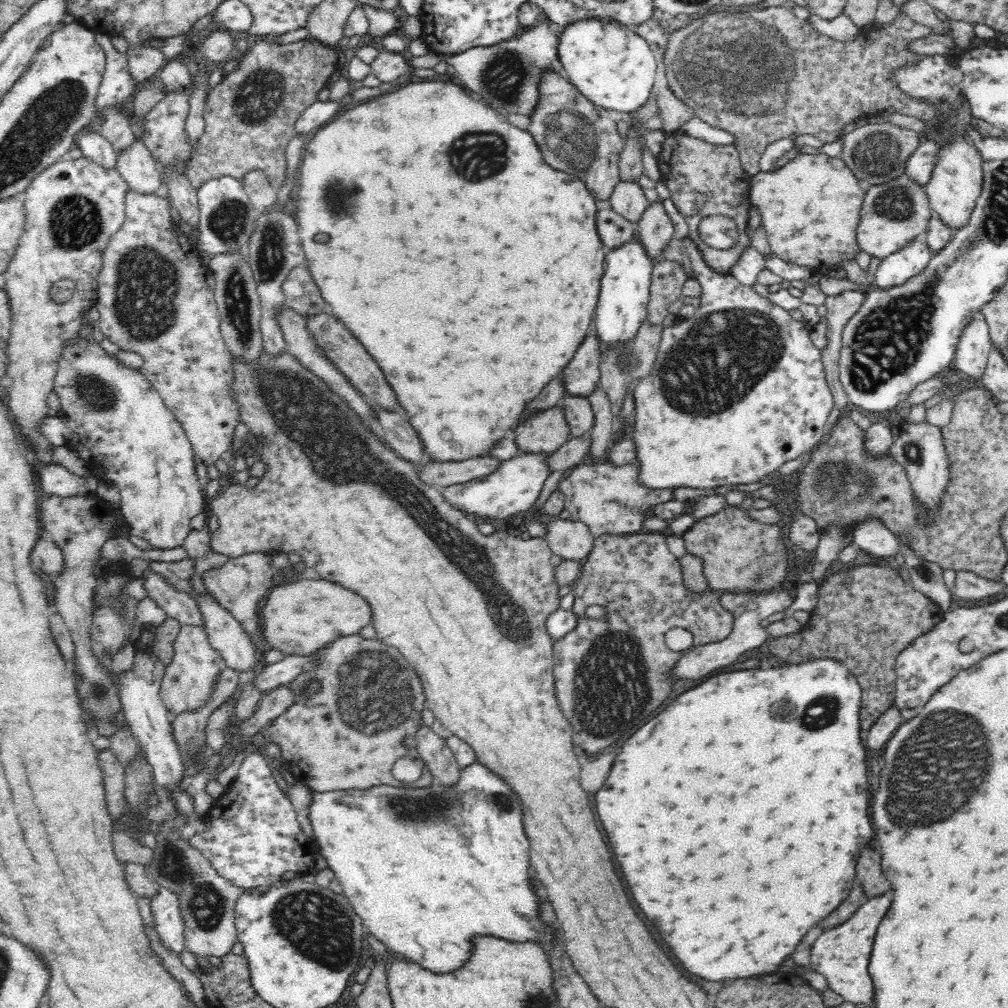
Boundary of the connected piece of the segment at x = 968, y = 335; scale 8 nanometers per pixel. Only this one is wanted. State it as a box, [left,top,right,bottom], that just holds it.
[955,319,991,380]

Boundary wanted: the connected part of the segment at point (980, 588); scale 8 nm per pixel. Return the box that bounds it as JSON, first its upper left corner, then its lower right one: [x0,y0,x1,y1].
[952,569,1006,601]

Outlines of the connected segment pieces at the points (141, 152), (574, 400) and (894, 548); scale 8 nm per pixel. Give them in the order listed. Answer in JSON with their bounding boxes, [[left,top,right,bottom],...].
[[115,134,161,193],[561,392,594,436],[853,519,901,558]]

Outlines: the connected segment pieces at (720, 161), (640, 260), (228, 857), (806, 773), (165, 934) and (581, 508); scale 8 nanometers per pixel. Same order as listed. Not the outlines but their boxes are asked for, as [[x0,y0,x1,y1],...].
[[657,132,752,275],[592,230,655,347],[187,751,317,889],[594,659,872,982],[151,886,185,953],[556,462,671,537]]

